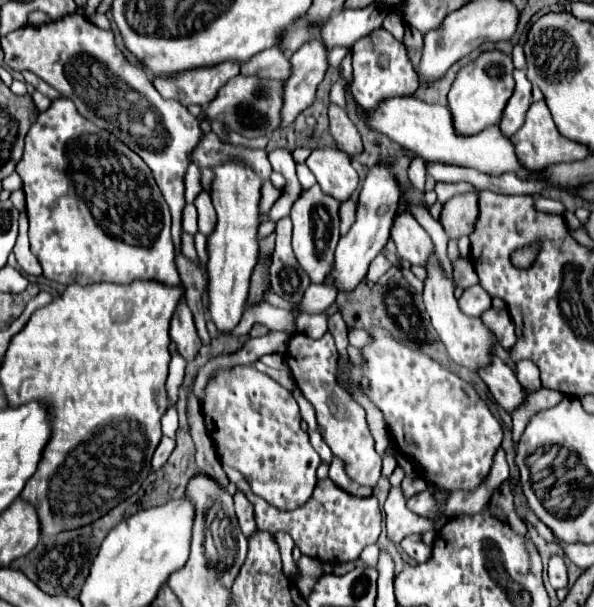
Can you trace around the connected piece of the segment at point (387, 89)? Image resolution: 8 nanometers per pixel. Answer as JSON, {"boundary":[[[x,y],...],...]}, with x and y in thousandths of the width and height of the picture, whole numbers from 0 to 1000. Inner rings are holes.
{"boundary":[[[633,48],[593,74],[593,110],[593,157],[613,180],[630,180],[646,160],[694,157],[707,140],[704,120],[694,100],[687,97],[684,77],[673,68],[667,68],[650,48]]]}

